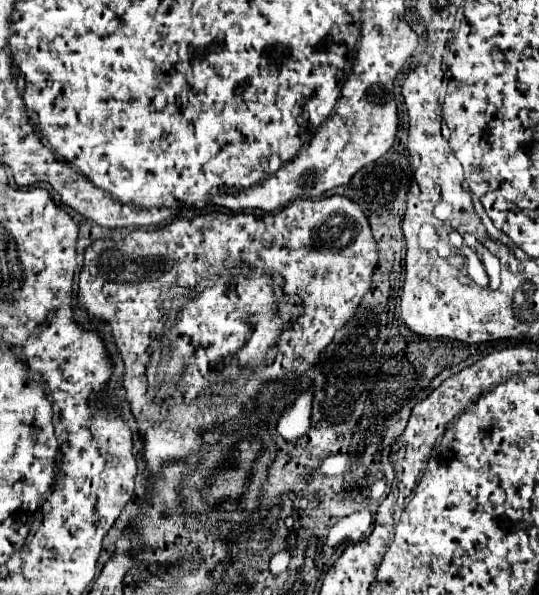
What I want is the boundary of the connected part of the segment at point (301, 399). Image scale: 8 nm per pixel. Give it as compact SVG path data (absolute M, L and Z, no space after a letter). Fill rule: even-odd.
M312 392L298 394L296 402L286 408L284 416L278 422L278 432L284 440L296 440L310 430L310 412L312 412Z

